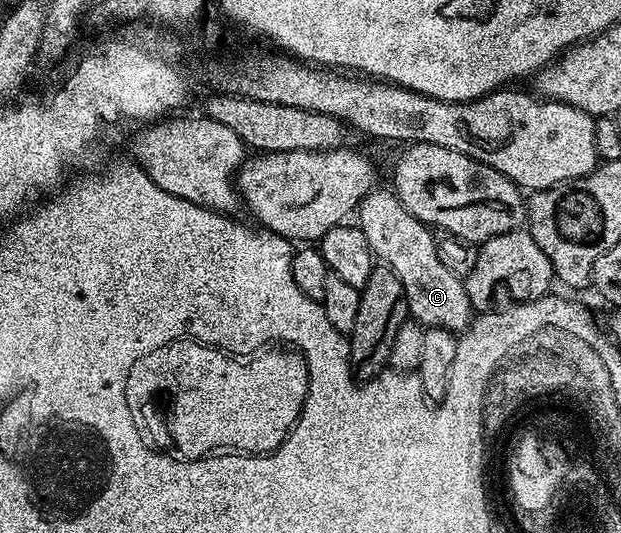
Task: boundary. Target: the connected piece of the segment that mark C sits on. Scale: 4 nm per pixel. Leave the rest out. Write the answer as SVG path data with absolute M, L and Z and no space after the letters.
M377 188L369 193L355 211L356 225L360 226L363 236L367 236L367 244L373 250L374 259L389 266L391 272L399 276L399 284L403 284L405 293L404 305L413 313L410 314L412 321L420 322L425 328L434 326L452 332L464 331L475 314L472 304L469 303L464 281L457 278L455 272L450 272L444 264L439 264L434 231L424 226L415 216L411 216L411 212L407 212L407 208L403 208L403 204L392 189L381 189Z

